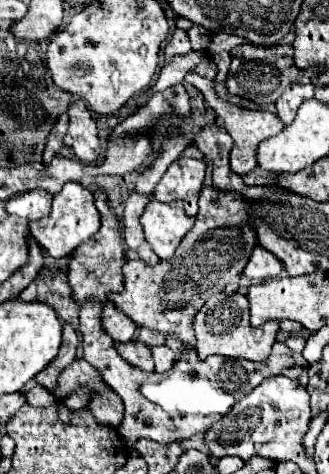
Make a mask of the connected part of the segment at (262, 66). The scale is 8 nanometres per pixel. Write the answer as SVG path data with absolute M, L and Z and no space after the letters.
M239 45L233 49L231 71L227 75L229 91L251 99L257 105L271 105L275 103L285 87L297 83L297 67L293 63L293 47L291 45L277 45L277 47L255 47L255 45Z

